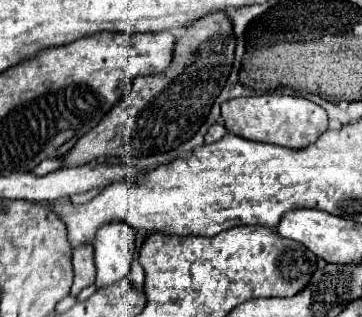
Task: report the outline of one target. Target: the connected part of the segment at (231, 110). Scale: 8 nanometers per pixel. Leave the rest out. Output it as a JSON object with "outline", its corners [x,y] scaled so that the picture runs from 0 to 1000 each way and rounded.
{"outline":[[[685,303],[646,309],[613,328],[613,379],[630,416],[680,442],[740,448],[790,467],[845,467],[906,410],[906,360],[862,315],[829,303]]]}

